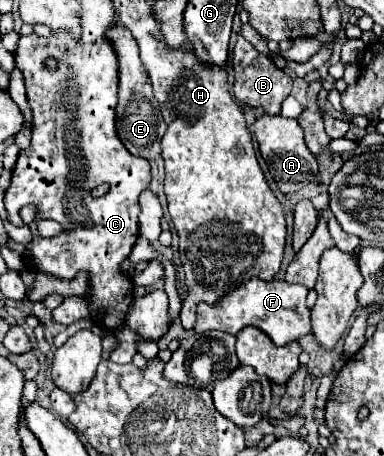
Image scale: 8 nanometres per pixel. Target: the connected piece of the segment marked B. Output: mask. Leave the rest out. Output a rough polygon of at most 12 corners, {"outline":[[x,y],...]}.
{"outline":[[243,36],[233,48],[237,102],[281,112],[293,82]]}

